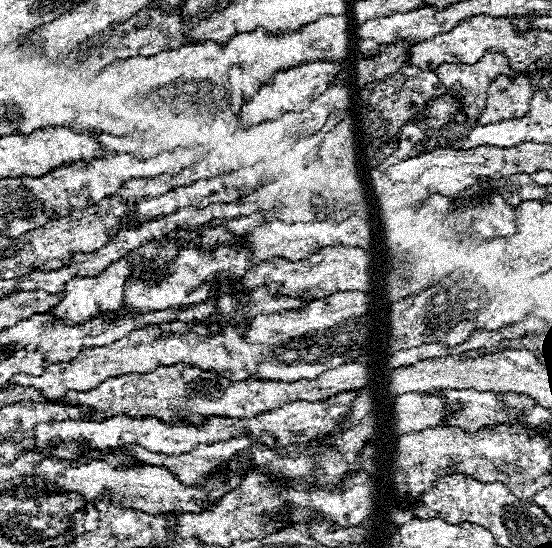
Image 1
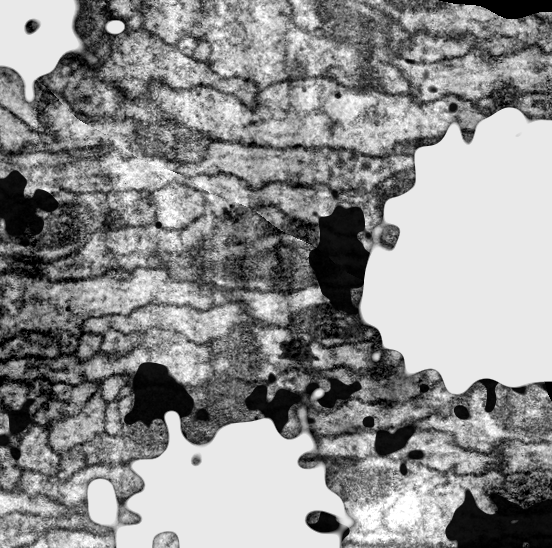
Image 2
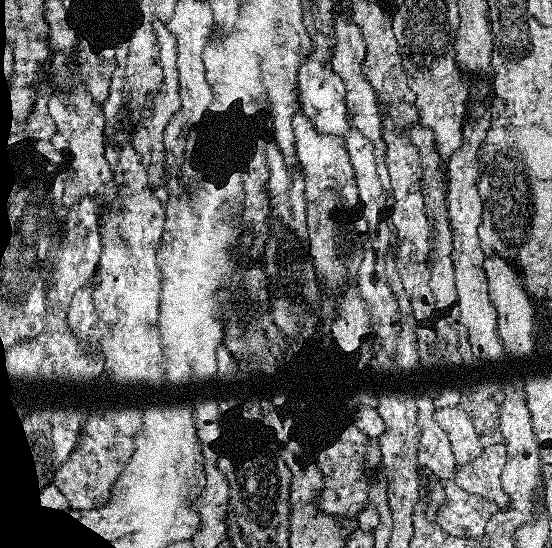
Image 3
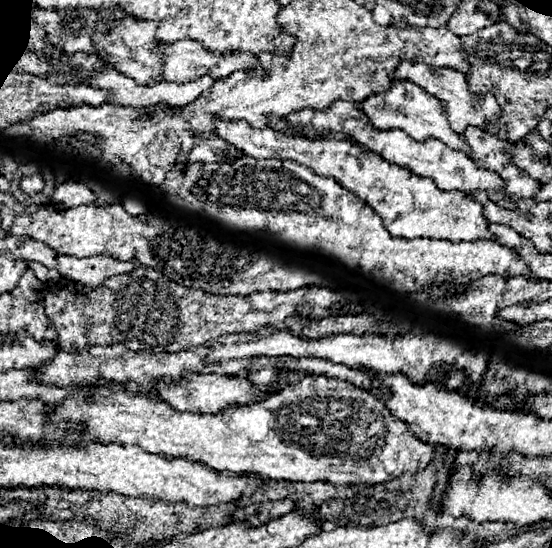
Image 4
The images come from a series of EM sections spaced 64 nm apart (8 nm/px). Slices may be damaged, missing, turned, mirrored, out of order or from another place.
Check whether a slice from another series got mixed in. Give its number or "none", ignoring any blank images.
none

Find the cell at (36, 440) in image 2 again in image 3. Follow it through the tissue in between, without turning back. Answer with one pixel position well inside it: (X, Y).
(483, 477)

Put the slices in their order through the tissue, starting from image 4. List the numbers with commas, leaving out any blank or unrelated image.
4, 1, 3, 2

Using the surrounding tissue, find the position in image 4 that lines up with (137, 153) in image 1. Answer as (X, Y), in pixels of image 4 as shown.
(374, 372)

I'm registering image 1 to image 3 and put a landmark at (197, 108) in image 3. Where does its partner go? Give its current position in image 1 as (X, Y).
(132, 425)

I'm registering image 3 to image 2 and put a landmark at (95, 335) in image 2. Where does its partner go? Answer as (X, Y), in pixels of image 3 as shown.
(365, 416)

